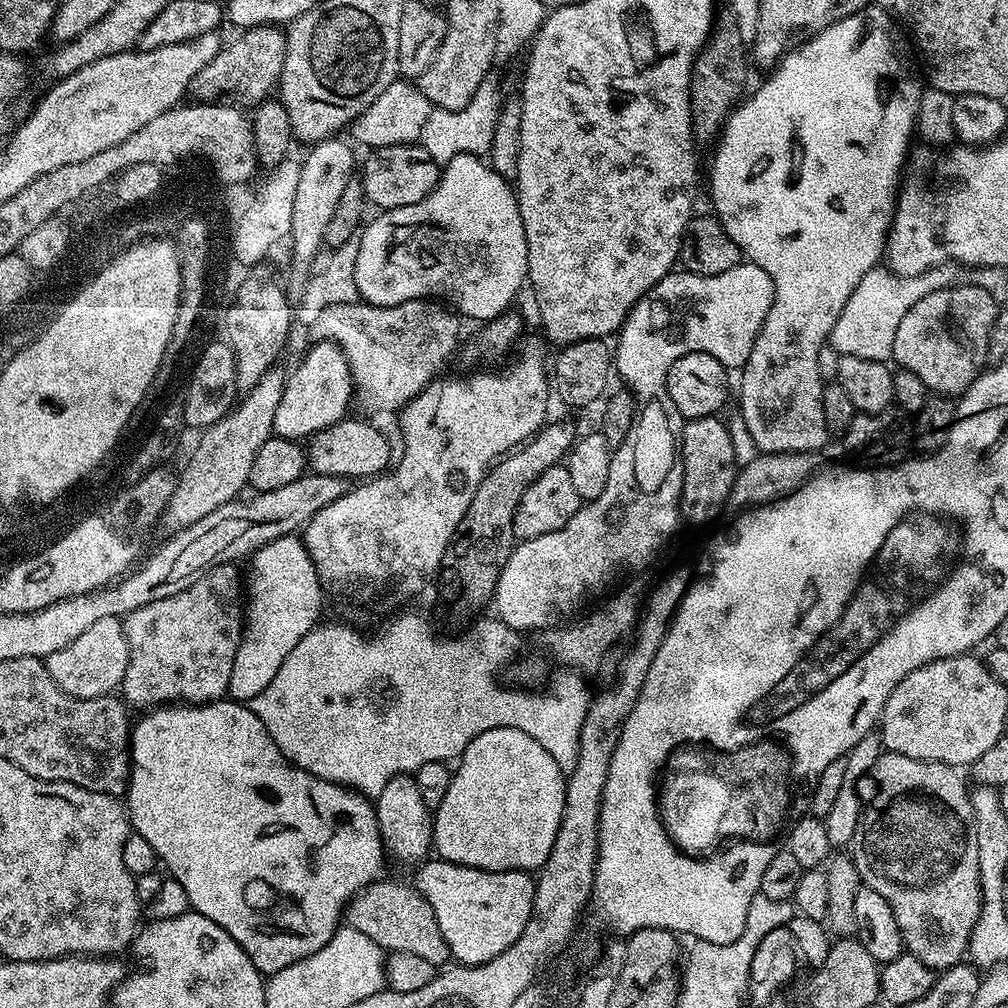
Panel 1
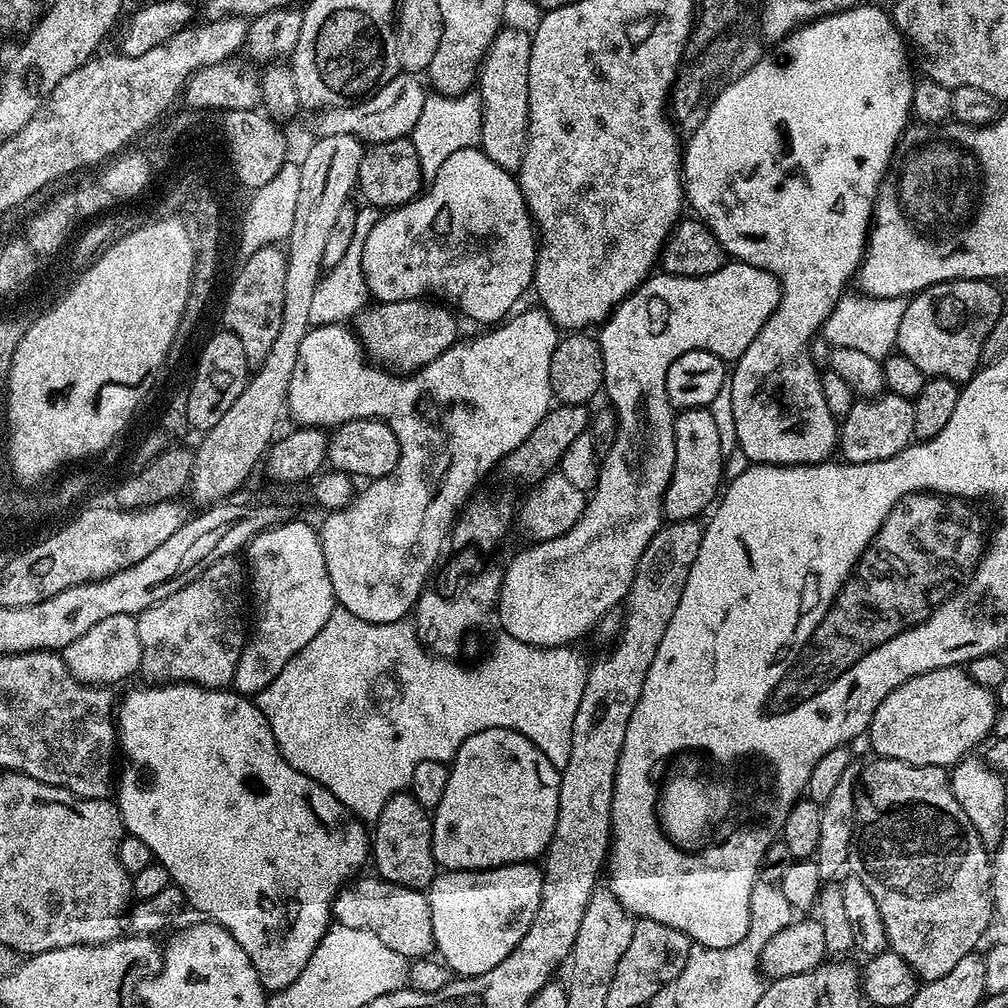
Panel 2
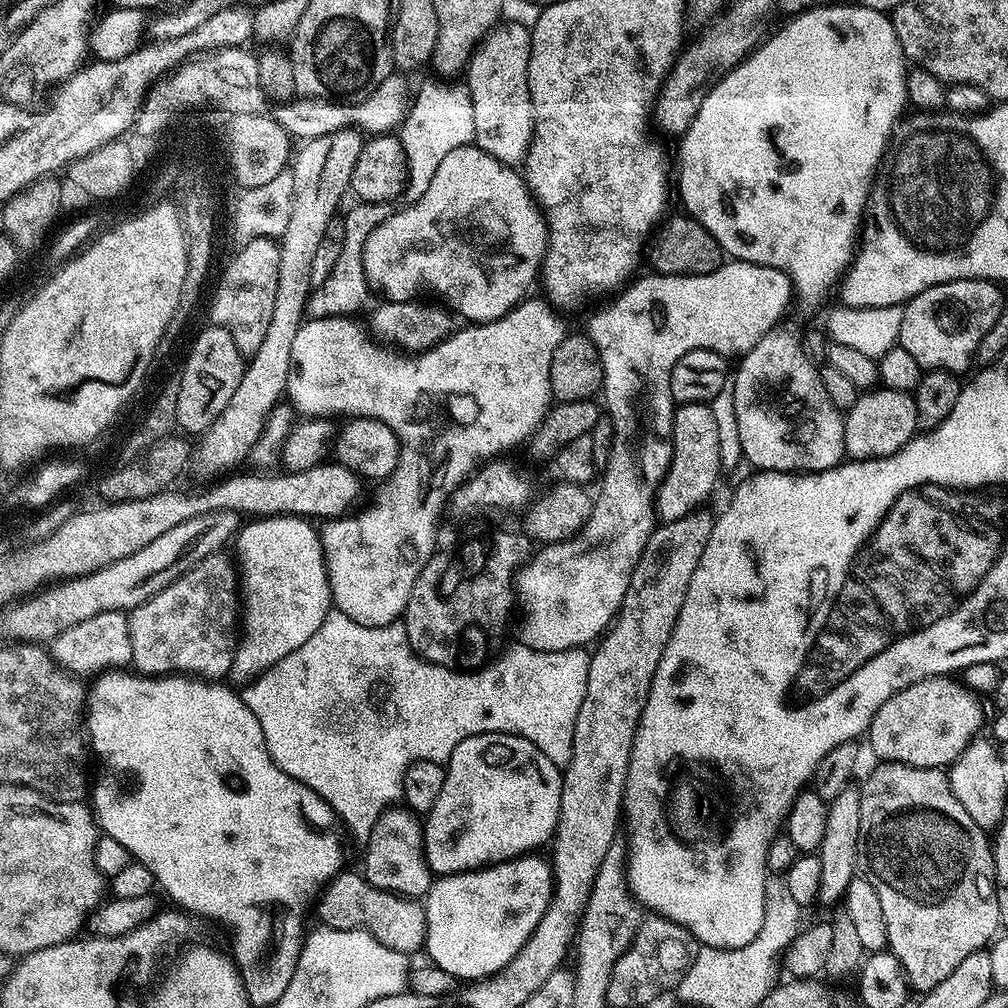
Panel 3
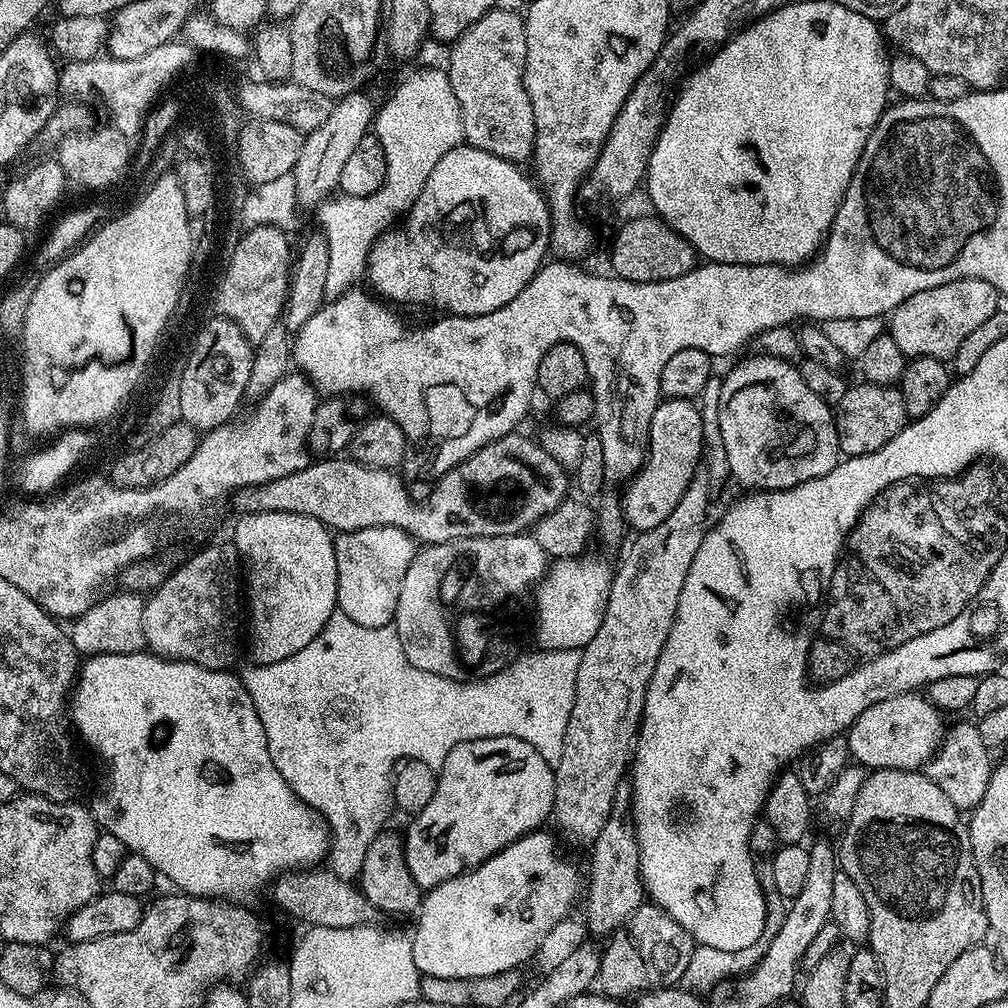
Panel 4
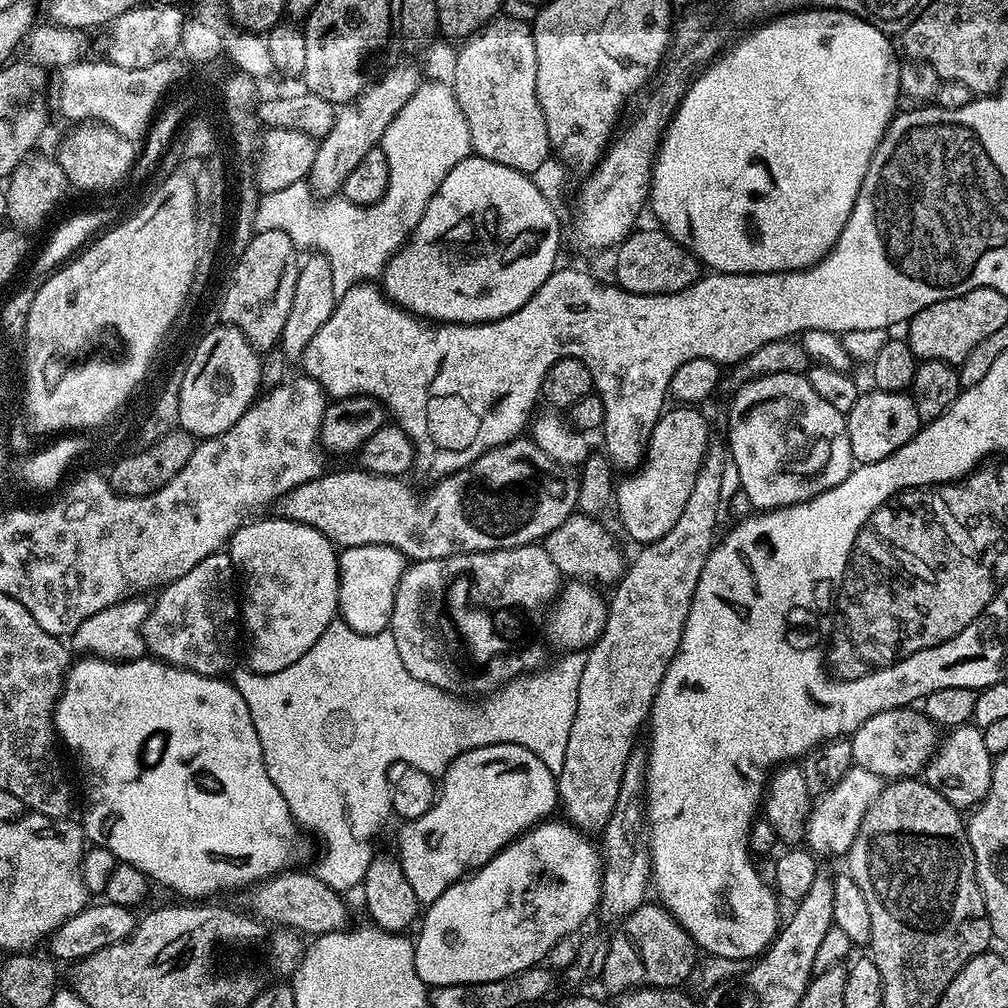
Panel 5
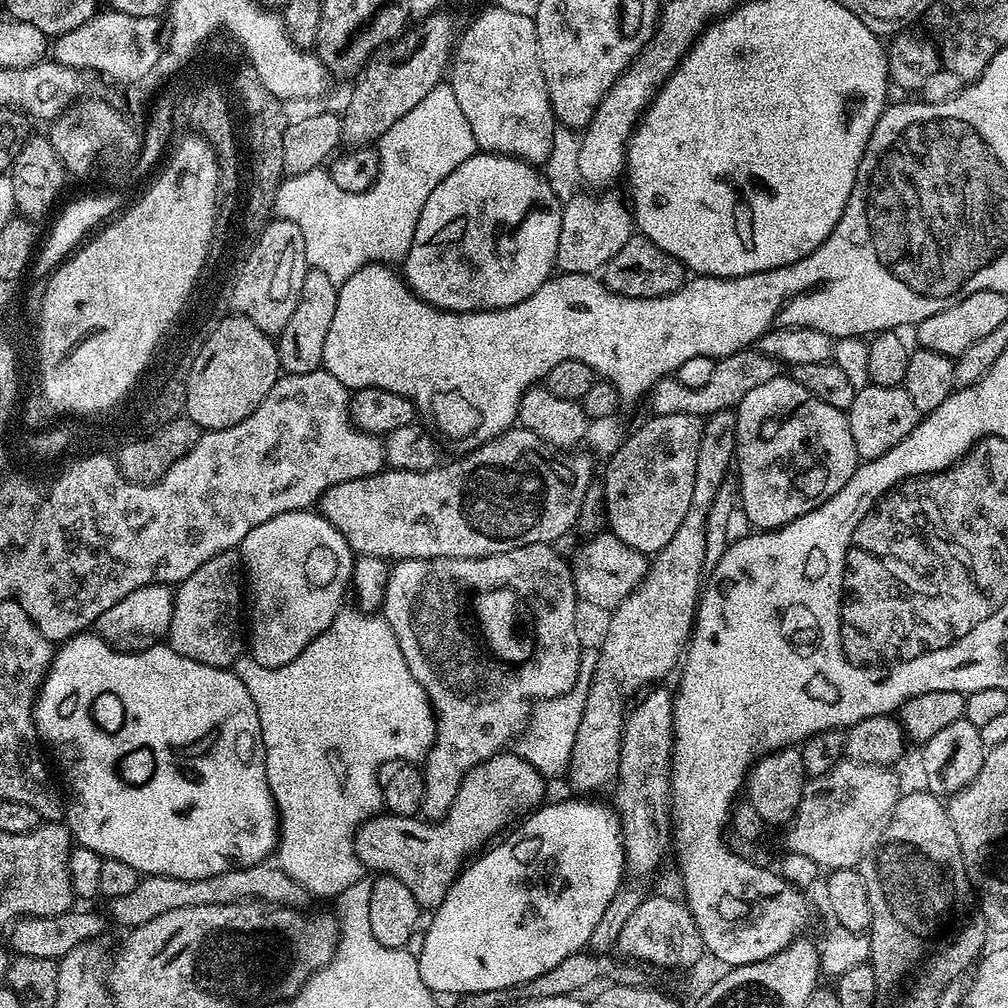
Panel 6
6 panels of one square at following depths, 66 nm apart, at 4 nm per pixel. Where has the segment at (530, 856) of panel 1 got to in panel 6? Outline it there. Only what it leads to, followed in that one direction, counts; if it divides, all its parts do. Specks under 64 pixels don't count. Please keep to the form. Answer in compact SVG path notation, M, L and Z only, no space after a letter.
M512 750L499 752L465 774L444 819L425 822L416 816L377 814L367 820L352 840L356 857L365 869L372 871L373 868L373 873L398 878L398 882L414 894L421 909L435 910L469 857L479 853L495 832L503 833L504 823L515 812L531 813L545 799L544 784L545 777L523 755L516 753L515 756Z

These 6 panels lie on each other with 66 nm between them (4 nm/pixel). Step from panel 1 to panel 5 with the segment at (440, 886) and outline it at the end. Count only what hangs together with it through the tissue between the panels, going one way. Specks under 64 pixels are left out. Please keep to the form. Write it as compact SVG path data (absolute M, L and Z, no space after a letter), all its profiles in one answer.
M541 822L528 829L496 853L490 862L451 884L432 904L427 905L418 924L420 933L414 936L414 966L423 984L474 985L505 980L508 976L535 968L561 938L577 931L575 928L588 916L588 903L599 905L601 849L597 845L595 848L581 829L567 822L552 823Z

